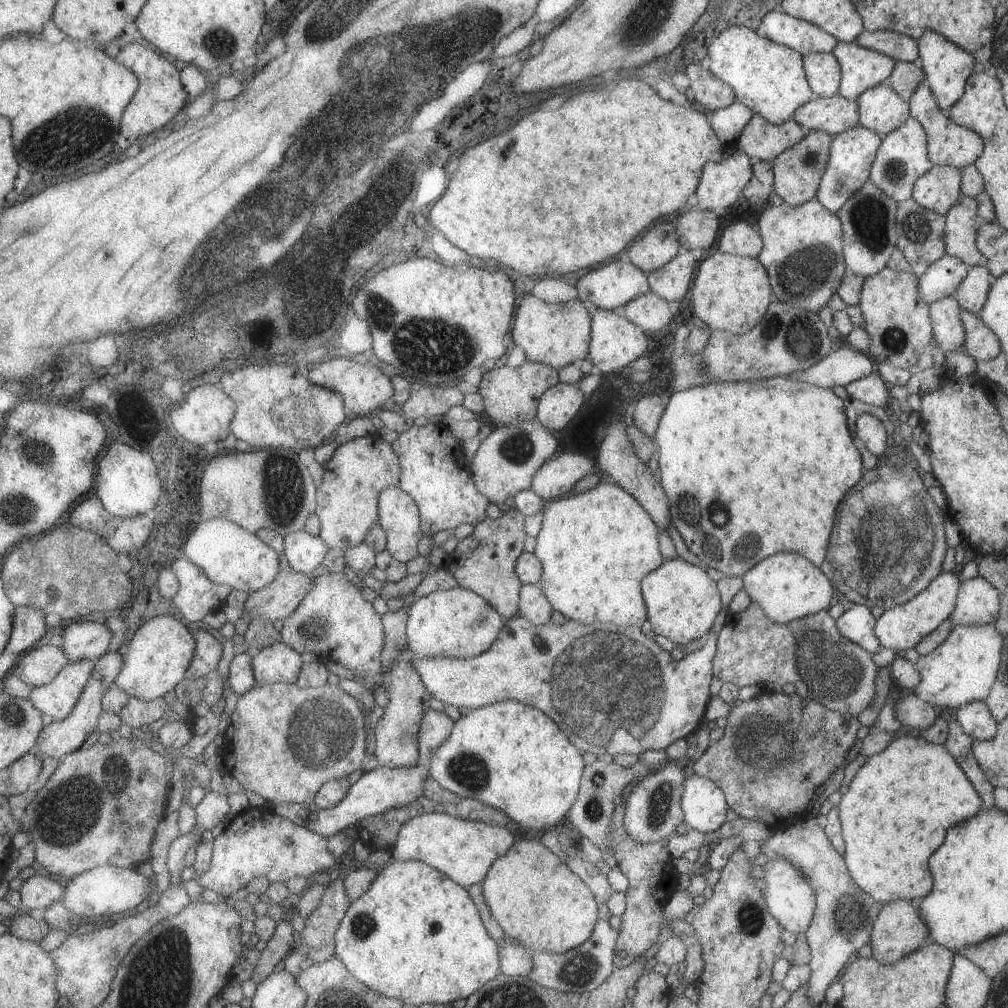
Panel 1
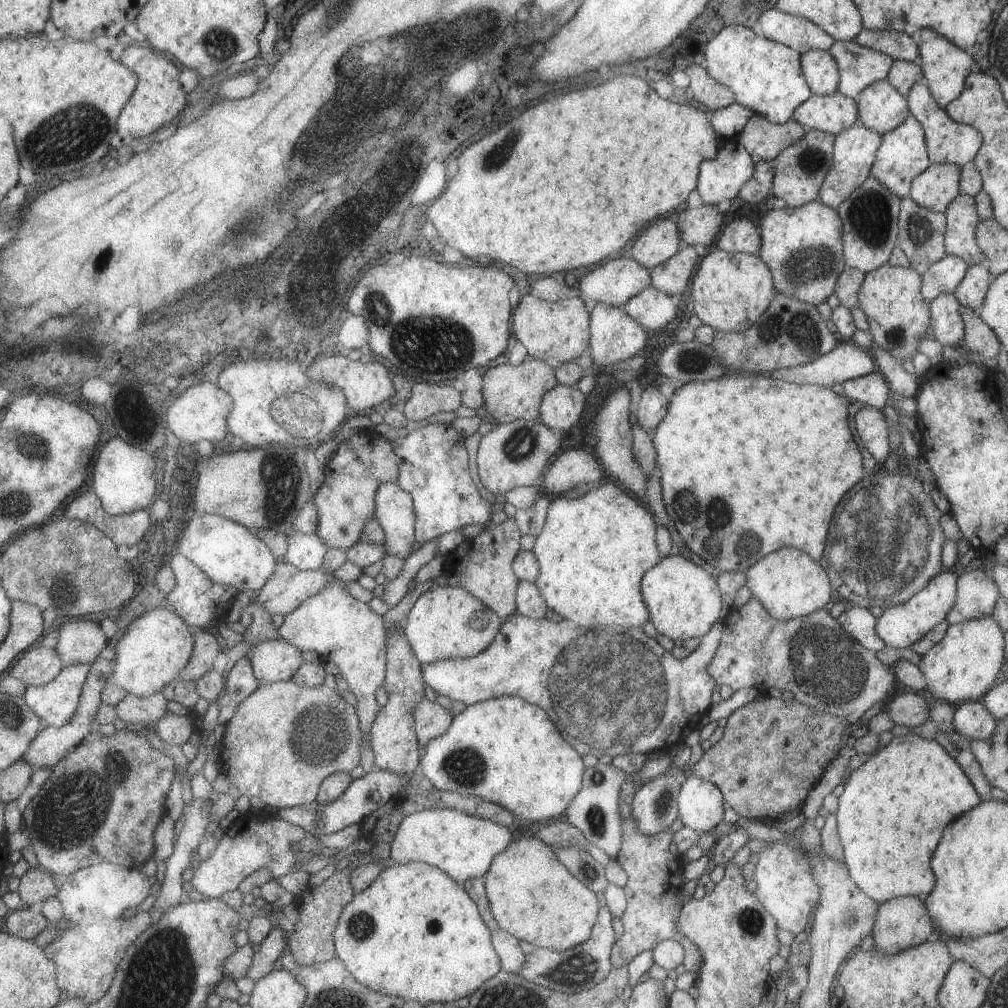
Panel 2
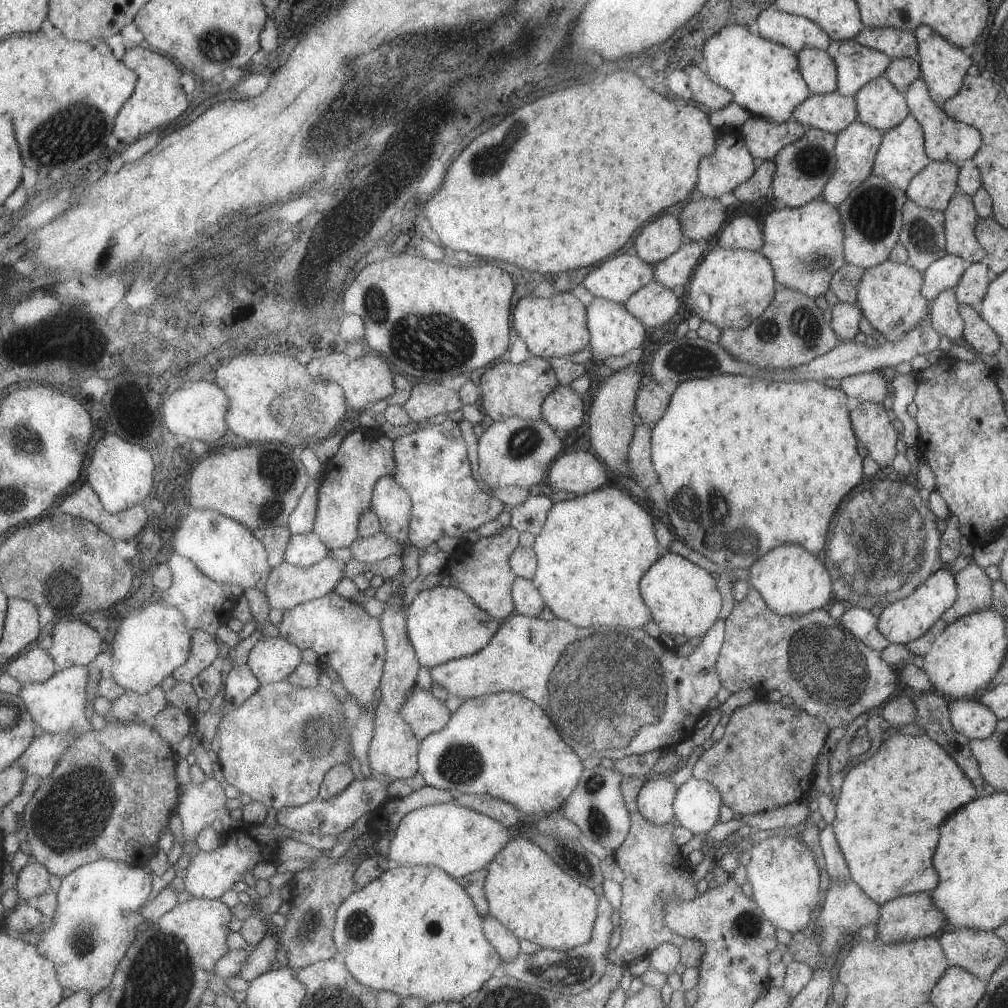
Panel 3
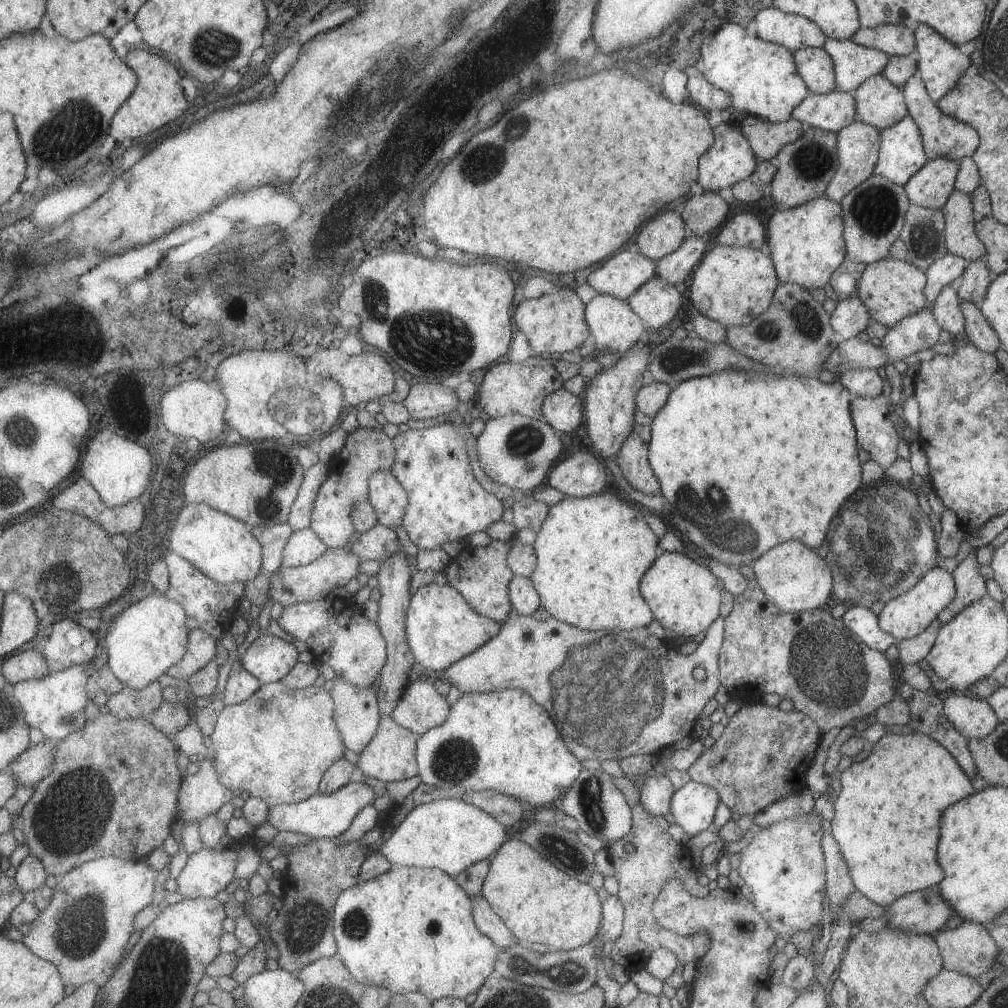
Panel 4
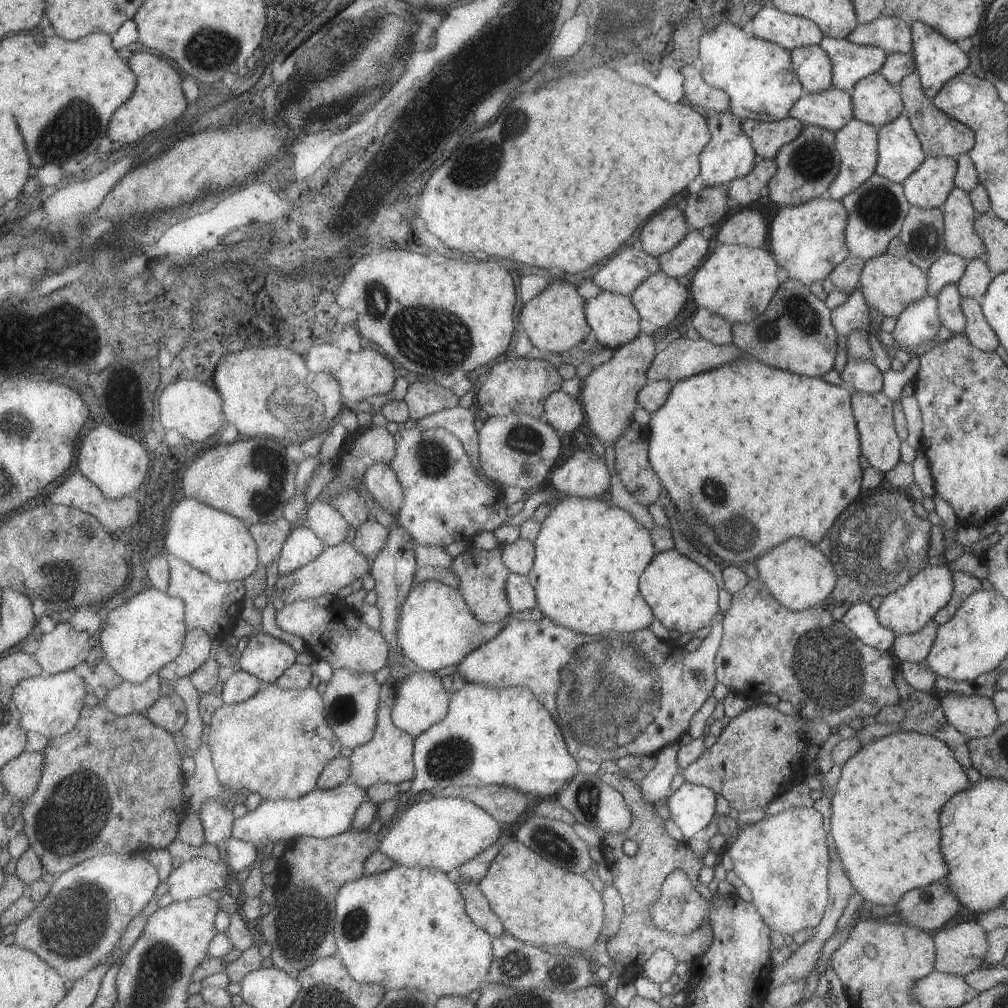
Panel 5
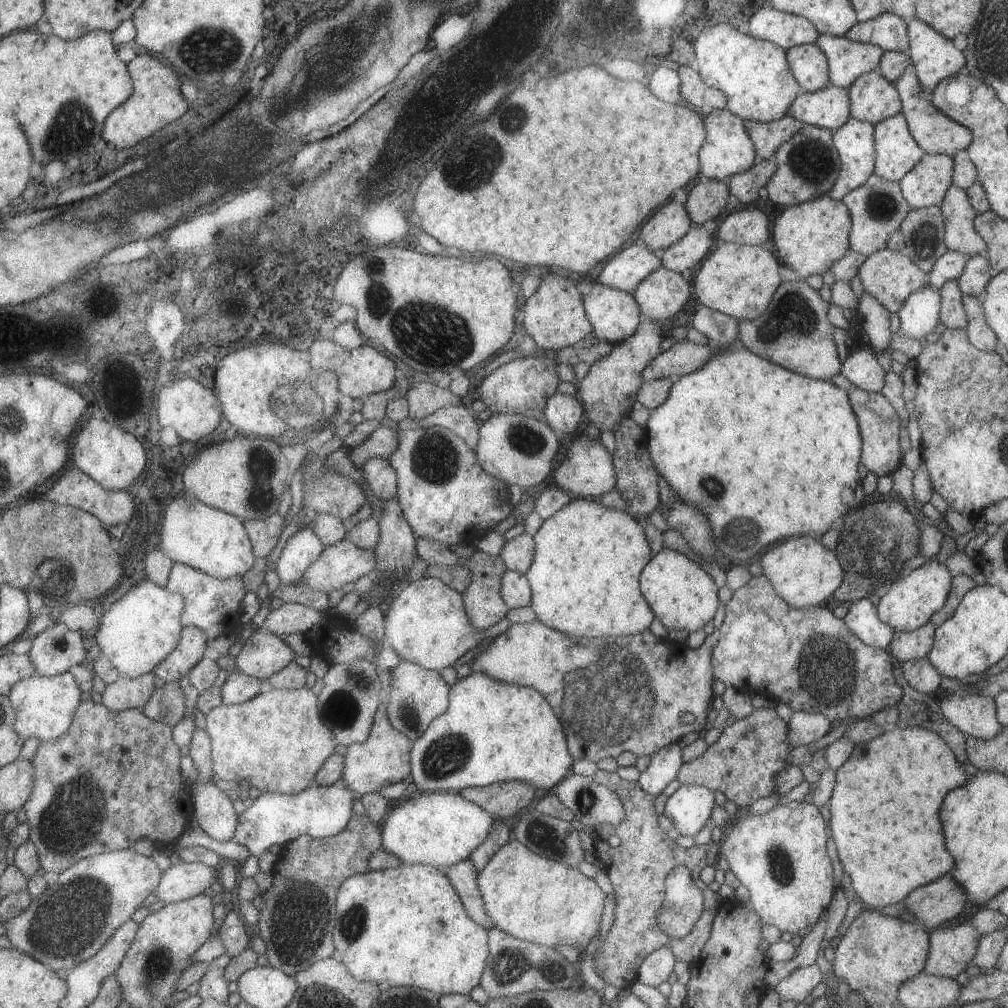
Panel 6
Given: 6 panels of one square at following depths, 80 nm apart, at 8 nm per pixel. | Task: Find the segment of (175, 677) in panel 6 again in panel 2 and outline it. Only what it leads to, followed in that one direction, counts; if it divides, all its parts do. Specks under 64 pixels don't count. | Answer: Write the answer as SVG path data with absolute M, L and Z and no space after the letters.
M206 629L195 630L194 637L196 638L196 648L193 659L180 675L180 679L185 681L199 681L205 674L213 670L213 662L221 652L219 640L213 632L207 632Z

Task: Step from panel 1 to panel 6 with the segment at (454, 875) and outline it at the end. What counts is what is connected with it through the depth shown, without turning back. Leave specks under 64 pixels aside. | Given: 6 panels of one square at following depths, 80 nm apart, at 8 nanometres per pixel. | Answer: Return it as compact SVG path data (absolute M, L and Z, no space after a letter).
M413 793L406 800L392 804L387 811L381 823L383 847L407 865L421 863L438 869L451 867L467 859L475 847L483 844L494 819L459 793Z

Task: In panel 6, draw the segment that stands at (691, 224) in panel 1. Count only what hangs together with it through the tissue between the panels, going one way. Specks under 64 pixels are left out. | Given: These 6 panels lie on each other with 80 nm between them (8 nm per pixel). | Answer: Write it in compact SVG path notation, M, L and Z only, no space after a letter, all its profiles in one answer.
M701 179L686 195L684 207L691 224L701 225L705 220L717 218L729 195L726 182Z

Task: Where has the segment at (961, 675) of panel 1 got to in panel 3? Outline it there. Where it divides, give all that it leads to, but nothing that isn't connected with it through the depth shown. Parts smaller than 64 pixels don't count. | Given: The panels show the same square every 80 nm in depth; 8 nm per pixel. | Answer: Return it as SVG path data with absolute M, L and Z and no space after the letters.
M993 609L971 613L954 620L933 639L923 657L923 672L931 683L931 691L941 694L947 701L976 698L995 672L1007 652L1005 620Z

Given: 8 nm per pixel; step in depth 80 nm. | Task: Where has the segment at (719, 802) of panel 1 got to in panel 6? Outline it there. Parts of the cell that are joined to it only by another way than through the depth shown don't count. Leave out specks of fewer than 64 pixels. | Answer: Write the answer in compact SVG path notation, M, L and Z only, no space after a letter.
M679 785L666 799L664 815L673 823L680 835L694 837L703 826L709 826L707 819L713 808L713 791L699 785Z

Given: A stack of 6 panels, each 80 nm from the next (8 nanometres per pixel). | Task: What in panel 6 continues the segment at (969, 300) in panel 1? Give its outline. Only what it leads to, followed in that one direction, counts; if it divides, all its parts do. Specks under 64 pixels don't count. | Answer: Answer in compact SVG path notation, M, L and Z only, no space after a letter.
M973 255L967 257L963 272L956 280L961 294L981 299L991 278L989 267L985 256Z

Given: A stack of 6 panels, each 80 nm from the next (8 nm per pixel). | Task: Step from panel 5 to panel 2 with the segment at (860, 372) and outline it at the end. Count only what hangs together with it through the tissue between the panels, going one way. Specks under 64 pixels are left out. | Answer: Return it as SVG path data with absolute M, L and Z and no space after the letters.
M875 371L854 380L845 380L841 386L847 400L861 402L877 410L882 410L887 399L891 397L887 382Z

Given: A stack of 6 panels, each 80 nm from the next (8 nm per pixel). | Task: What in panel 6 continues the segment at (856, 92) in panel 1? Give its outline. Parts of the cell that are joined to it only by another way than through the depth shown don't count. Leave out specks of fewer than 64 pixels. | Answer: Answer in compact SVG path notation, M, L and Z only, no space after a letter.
M819 35L815 42L828 62L831 86L848 89L863 73L877 69L883 51L869 43L856 43L843 37Z

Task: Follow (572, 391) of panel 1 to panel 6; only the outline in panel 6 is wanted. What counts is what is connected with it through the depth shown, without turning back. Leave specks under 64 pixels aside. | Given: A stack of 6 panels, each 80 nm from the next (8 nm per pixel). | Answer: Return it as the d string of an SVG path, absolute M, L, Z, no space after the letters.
M556 392L546 400L543 416L557 436L571 434L581 422L582 404L574 396Z

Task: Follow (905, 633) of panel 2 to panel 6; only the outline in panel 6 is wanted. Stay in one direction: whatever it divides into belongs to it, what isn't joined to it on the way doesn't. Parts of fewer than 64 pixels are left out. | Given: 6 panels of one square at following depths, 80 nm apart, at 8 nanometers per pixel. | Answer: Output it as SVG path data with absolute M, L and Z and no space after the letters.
M934 558L927 560L904 578L891 582L889 588L879 594L880 599L876 606L877 618L894 631L908 633L919 628L929 621L930 616L947 600L951 579L951 573L945 565L938 564Z

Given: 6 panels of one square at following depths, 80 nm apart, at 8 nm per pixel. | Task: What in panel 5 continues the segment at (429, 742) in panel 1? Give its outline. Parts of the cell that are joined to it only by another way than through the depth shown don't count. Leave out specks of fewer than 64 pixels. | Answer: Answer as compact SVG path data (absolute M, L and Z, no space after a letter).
M410 671L407 678L403 678L400 682L395 682L394 693L393 724L411 736L423 734L433 723L443 720L445 715L448 714L447 702L449 702L449 698L441 688L439 678L427 674L427 671Z

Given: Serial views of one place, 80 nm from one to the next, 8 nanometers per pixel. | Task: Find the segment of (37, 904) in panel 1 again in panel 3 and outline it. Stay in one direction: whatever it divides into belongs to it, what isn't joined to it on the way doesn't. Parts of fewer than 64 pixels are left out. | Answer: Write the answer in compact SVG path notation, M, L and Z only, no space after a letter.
M37 860L34 863L29 863L17 875L17 886L15 888L19 891L22 902L31 900L33 896L40 897L51 891L49 878L51 878L51 873L44 864Z

